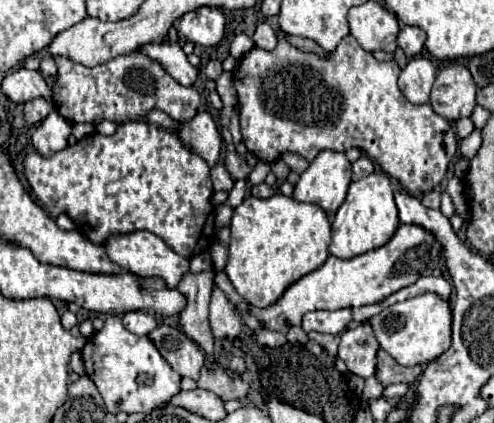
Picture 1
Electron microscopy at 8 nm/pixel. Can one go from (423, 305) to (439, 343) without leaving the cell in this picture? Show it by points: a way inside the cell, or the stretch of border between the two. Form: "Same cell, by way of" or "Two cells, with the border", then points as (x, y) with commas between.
Same cell, by way of (428, 321)

